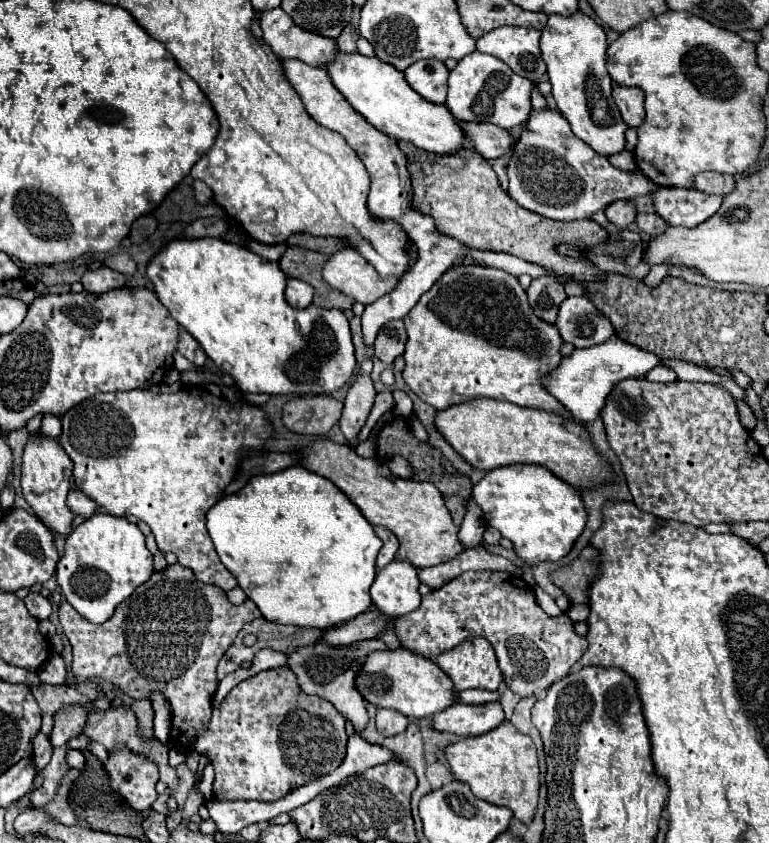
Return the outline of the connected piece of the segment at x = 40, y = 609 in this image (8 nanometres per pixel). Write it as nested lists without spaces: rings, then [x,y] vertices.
[[[29,592],[29,596],[25,598],[25,606],[27,606],[29,614],[35,616],[37,620],[45,620],[51,614],[51,602],[49,602],[49,598],[45,598],[41,594]]]

